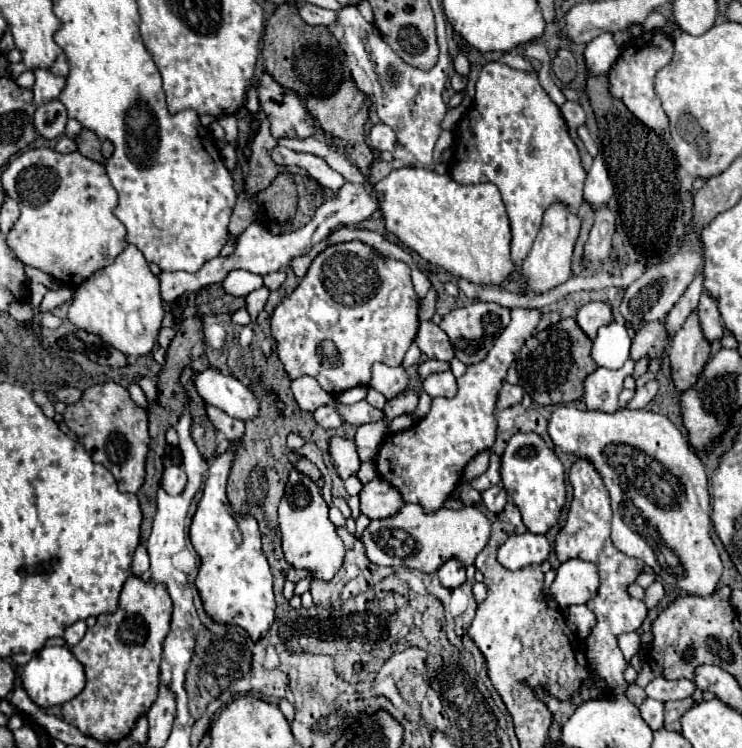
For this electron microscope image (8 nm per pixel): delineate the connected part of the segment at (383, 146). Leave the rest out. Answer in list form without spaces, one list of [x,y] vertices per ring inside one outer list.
[[[383,123],[373,125],[367,139],[369,139],[369,145],[377,151],[391,151],[395,145],[395,133]]]

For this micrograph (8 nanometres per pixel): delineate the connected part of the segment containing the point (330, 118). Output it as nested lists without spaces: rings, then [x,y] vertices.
[[[345,81],[337,89],[337,93],[333,93],[329,99],[319,101],[317,97],[307,97],[307,111],[315,119],[315,125],[325,133],[325,141],[333,143],[339,149],[339,153],[365,175],[369,173],[371,163],[375,159],[373,151],[365,143],[365,131],[363,131],[365,119],[367,119],[367,109],[369,109],[369,97],[363,95],[353,85],[353,81]]]

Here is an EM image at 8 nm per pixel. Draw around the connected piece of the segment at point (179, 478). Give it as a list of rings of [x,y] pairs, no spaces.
[[[171,465],[163,471],[163,477],[161,477],[161,487],[169,493],[169,495],[179,495],[183,489],[185,489],[185,483],[187,483],[187,475],[183,473],[181,467],[177,465]]]

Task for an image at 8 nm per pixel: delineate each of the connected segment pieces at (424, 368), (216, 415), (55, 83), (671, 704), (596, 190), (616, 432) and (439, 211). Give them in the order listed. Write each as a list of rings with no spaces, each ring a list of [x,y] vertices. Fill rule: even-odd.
[[[431,359],[419,363],[419,367],[417,367],[419,379],[425,379],[431,373],[439,373],[439,371],[447,371],[447,369],[449,369],[449,363],[445,363],[445,361],[431,361]]]
[[[207,405],[205,411],[207,411],[209,421],[215,425],[215,429],[217,429],[219,433],[223,433],[229,441],[235,441],[235,439],[243,437],[245,423],[243,423],[241,419],[233,419],[233,417],[229,417],[227,413],[223,413],[221,409],[217,409],[217,407],[213,407],[213,405]]]
[[[33,69],[35,75],[35,85],[33,85],[33,105],[39,107],[39,105],[45,105],[53,99],[59,97],[63,85],[65,85],[65,79],[63,77],[55,77],[51,71],[47,69]]]
[[[681,699],[681,701],[667,701],[665,703],[665,727],[669,731],[679,731],[679,719],[681,715],[693,705],[693,699]]]
[[[599,155],[599,157],[593,159],[593,165],[587,173],[583,197],[593,209],[601,209],[609,203],[611,195],[613,195],[613,183],[611,183],[611,179],[607,175],[607,169],[603,165],[603,159]]]
[[[559,405],[549,419],[547,433],[555,447],[565,453],[587,457],[601,473],[611,495],[613,545],[635,559],[649,565],[665,583],[683,589],[691,595],[711,595],[723,571],[717,547],[711,539],[711,503],[707,491],[707,473],[691,449],[687,437],[665,415],[645,409],[617,409],[615,413],[581,411],[573,405]],[[633,451],[641,451],[657,459],[677,481],[679,493],[671,497],[671,507],[657,503],[637,489],[629,477],[623,477],[619,467],[631,459]]]
[[[401,167],[373,183],[373,195],[379,197],[387,233],[399,237],[427,263],[477,285],[499,285],[507,275],[519,285],[523,283],[519,269],[509,257],[509,217],[493,183],[459,185],[447,173],[439,175],[425,167]]]

